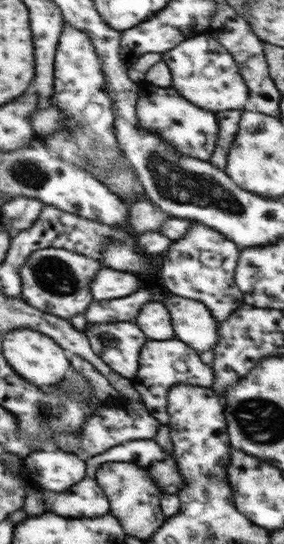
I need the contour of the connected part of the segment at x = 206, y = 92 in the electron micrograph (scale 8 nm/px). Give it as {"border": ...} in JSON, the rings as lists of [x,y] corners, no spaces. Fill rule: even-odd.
{"border":[[[205,32],[185,39],[183,44],[177,44],[177,48],[171,48],[162,54],[163,61],[171,71],[173,88],[181,92],[191,104],[197,104],[199,108],[221,112],[223,110],[242,110],[248,99],[248,88],[239,73],[239,69],[233,55],[211,35]]]}

